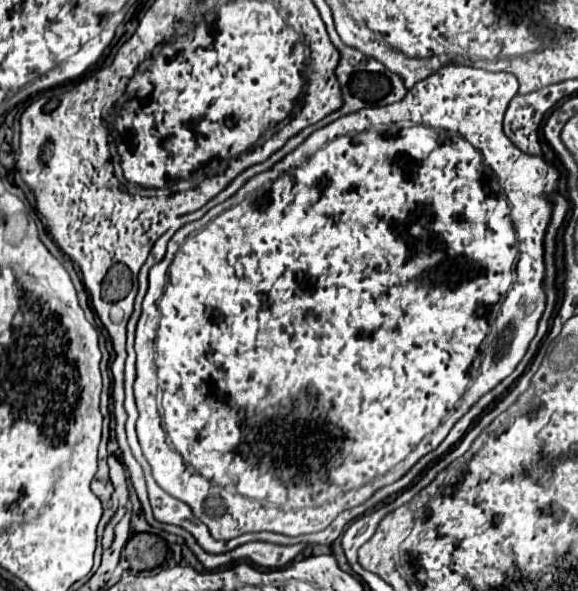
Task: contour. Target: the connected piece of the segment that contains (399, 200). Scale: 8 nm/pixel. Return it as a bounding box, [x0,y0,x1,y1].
[134,63,560,541]

